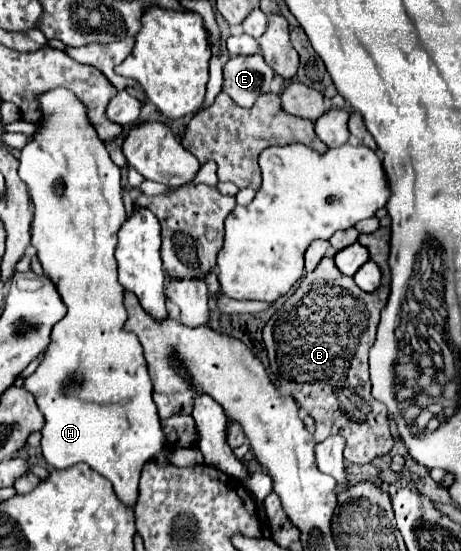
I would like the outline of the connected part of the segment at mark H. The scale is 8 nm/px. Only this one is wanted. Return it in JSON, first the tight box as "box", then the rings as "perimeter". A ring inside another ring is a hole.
{"box":[19,87,203,505],"perimeter":[[[57,87],[57,91],[41,95],[39,103],[45,115],[37,123],[39,129],[33,135],[33,141],[21,151],[19,177],[27,185],[35,205],[31,245],[37,249],[37,259],[45,275],[55,283],[67,313],[55,323],[43,361],[33,374],[24,379],[23,387],[34,395],[37,407],[45,417],[45,425],[41,429],[41,451],[45,461],[55,469],[87,463],[93,471],[111,481],[115,495],[125,501],[125,505],[135,505],[141,467],[149,459],[163,453],[169,461],[177,461],[177,465],[195,467],[203,463],[203,455],[197,447],[171,451],[165,445],[165,433],[151,399],[151,379],[147,375],[141,343],[135,333],[123,329],[127,321],[123,305],[125,287],[117,281],[115,247],[117,231],[125,223],[127,215],[121,199],[119,167],[109,159],[105,143],[97,137],[93,127],[89,127],[85,107],[81,107],[69,91]]]}

